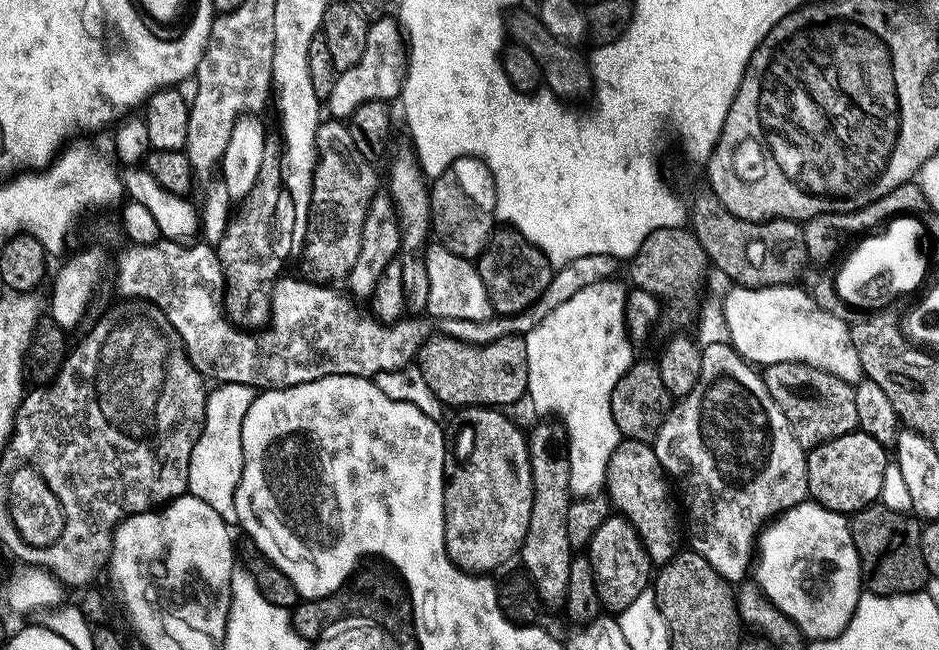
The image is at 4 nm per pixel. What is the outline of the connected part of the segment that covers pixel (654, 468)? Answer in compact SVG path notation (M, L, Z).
M636 446L632 456L617 454L610 458L606 479L608 479L607 499L619 515L632 524L632 529L640 538L653 565L663 566L677 555L676 512L668 497L669 477L658 462L655 451L648 446Z

